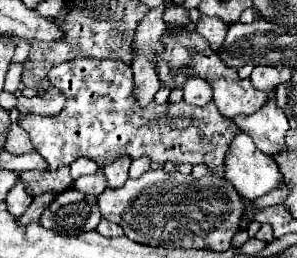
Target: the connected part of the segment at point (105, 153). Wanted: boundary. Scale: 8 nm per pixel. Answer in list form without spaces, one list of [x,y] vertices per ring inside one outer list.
[[[74,58],[52,68],[48,80],[62,90],[66,106],[56,116],[22,114],[18,118],[20,128],[30,134],[34,150],[46,160],[48,170],[68,166],[82,156],[94,160],[100,168],[124,156],[132,160],[146,156],[160,164],[166,160],[192,166],[206,164],[208,174],[224,178],[226,152],[234,136],[242,130],[224,118],[212,100],[206,106],[192,106],[180,100],[178,104],[150,102],[142,108],[134,96],[132,66],[120,60]]]

